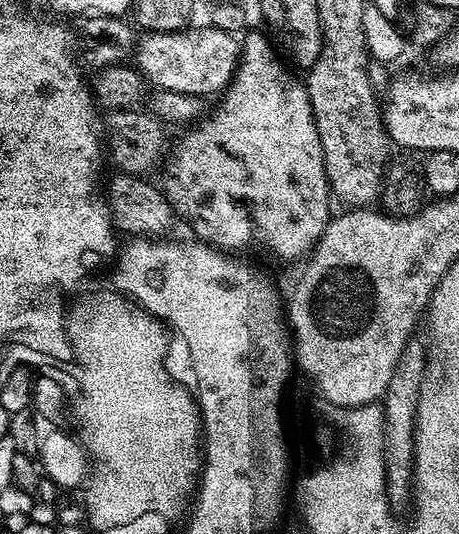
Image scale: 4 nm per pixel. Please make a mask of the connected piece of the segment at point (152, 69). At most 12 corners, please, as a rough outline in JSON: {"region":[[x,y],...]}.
{"region":[[211,24],[139,35],[134,66],[153,87],[219,95],[237,35]]}

